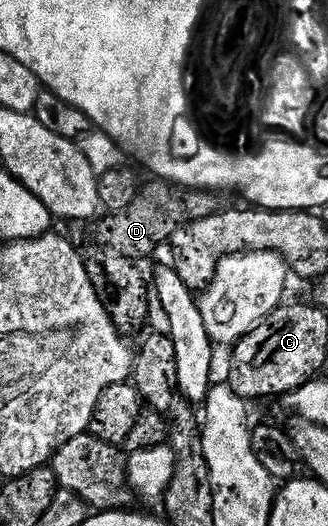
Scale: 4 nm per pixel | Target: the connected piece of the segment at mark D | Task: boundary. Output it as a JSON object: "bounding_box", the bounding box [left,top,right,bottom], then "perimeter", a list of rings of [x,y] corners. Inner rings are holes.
{"bounding_box":[93,180,228,262],"perimeter":[[[158,180],[153,183],[147,188],[145,185],[132,204],[124,210],[103,215],[93,225],[95,226],[93,239],[132,261],[143,262],[142,260],[148,259],[162,243],[165,245],[171,236],[176,234],[178,228],[214,216],[223,211],[228,204],[225,195],[212,190],[183,191],[179,185],[169,182]]]}

